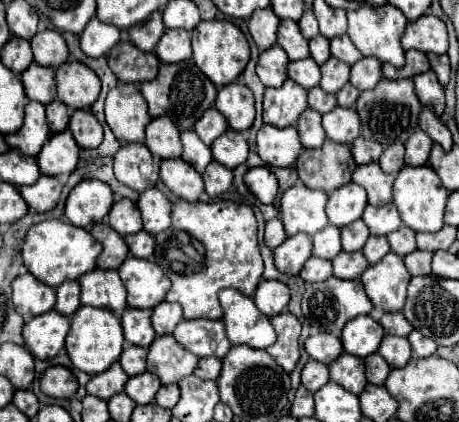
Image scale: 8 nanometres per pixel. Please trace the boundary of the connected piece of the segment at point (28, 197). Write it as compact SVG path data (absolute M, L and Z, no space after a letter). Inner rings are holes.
M41 175L35 185L19 187L19 191L29 207L33 207L37 213L45 213L57 205L61 197L61 181L57 177Z

